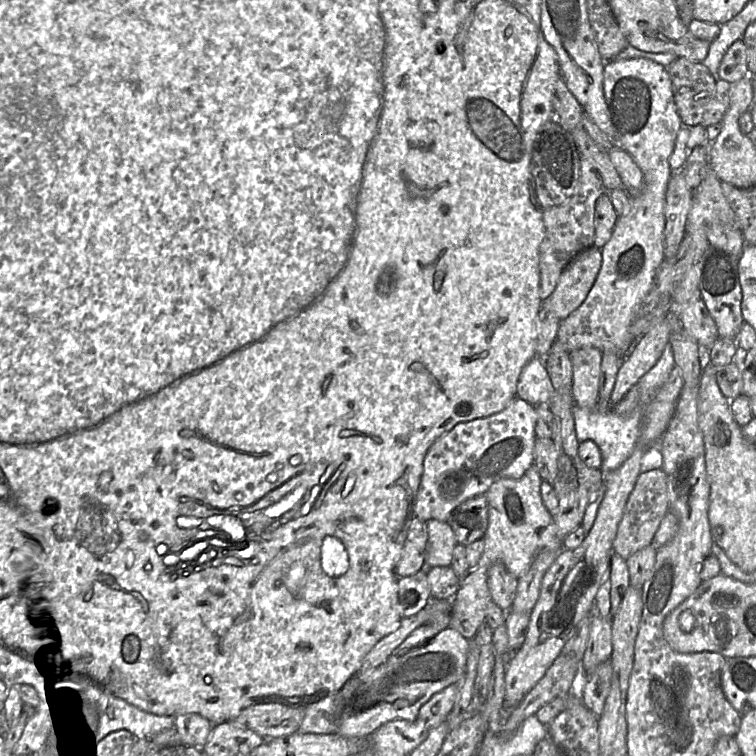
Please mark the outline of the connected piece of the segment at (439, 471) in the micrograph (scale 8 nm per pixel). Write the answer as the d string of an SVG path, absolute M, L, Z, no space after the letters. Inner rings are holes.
M516 396L502 411L458 423L441 435L424 457L420 486L413 504L414 516L426 522L431 519L447 522L457 506L470 498L485 494L496 481L504 478L521 478L534 463L536 419L534 407Z

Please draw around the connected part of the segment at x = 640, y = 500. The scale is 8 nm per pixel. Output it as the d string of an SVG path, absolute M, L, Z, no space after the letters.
M662 469L640 473L628 497L623 516L618 524L616 536L613 541L614 552L627 560L637 551L649 546L669 508L666 473Z

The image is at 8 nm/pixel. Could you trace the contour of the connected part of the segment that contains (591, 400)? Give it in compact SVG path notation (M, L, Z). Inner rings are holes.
M583 347L570 352L575 406L597 409L602 356L602 352L595 347Z

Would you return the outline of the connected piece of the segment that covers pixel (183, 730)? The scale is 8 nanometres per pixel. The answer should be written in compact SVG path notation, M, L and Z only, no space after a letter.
M197 713L176 716L174 727L178 734L178 744L201 749L210 737L213 726Z

